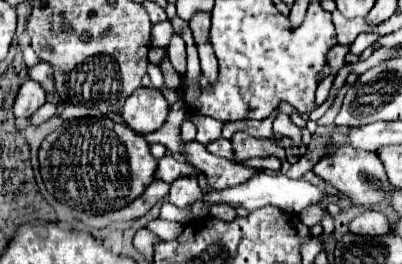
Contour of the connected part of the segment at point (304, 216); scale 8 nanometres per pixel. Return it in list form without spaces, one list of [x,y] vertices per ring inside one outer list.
[[[314,206],[314,208],[308,208],[306,212],[300,214],[300,220],[306,224],[306,226],[316,226],[324,220],[324,216],[330,216],[326,208],[320,208],[320,206]]]

